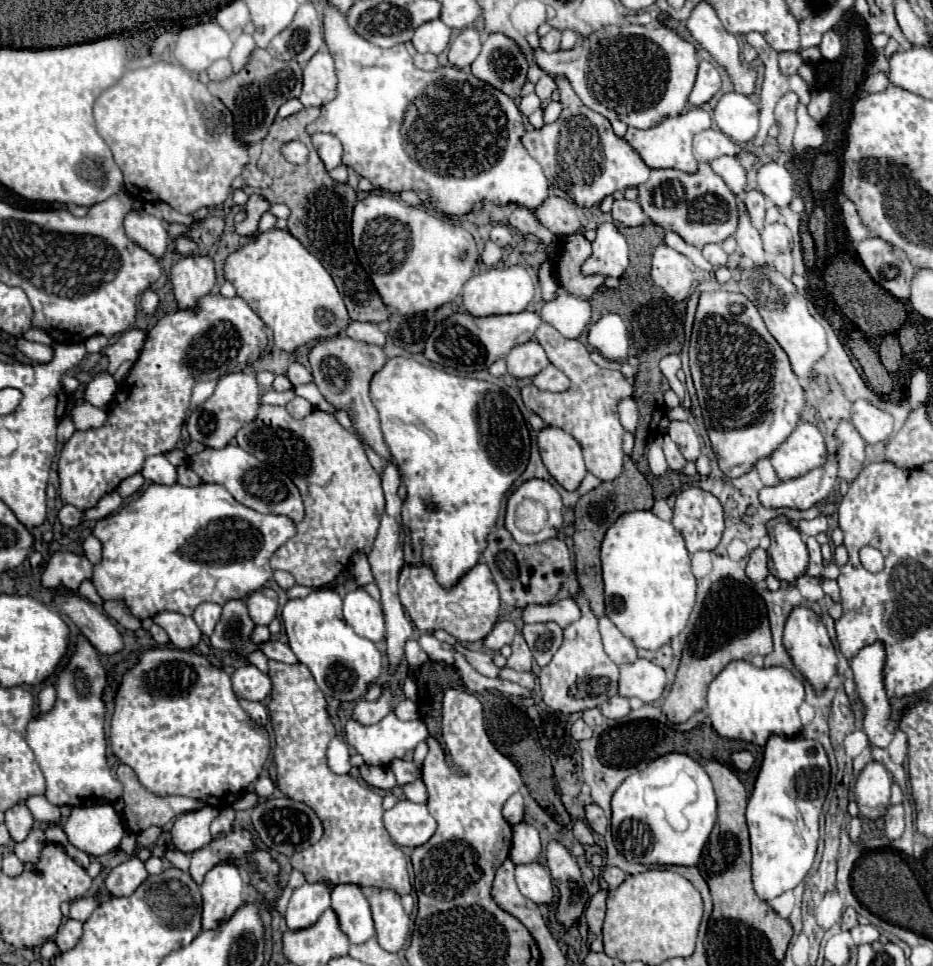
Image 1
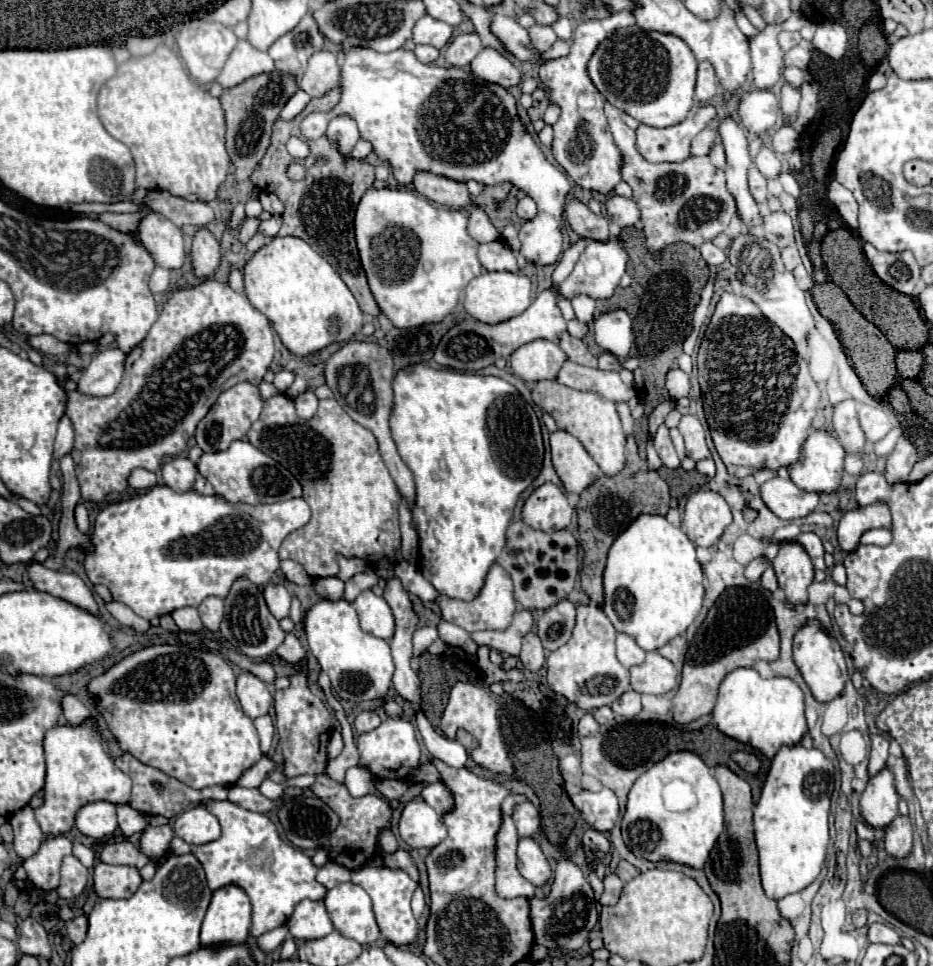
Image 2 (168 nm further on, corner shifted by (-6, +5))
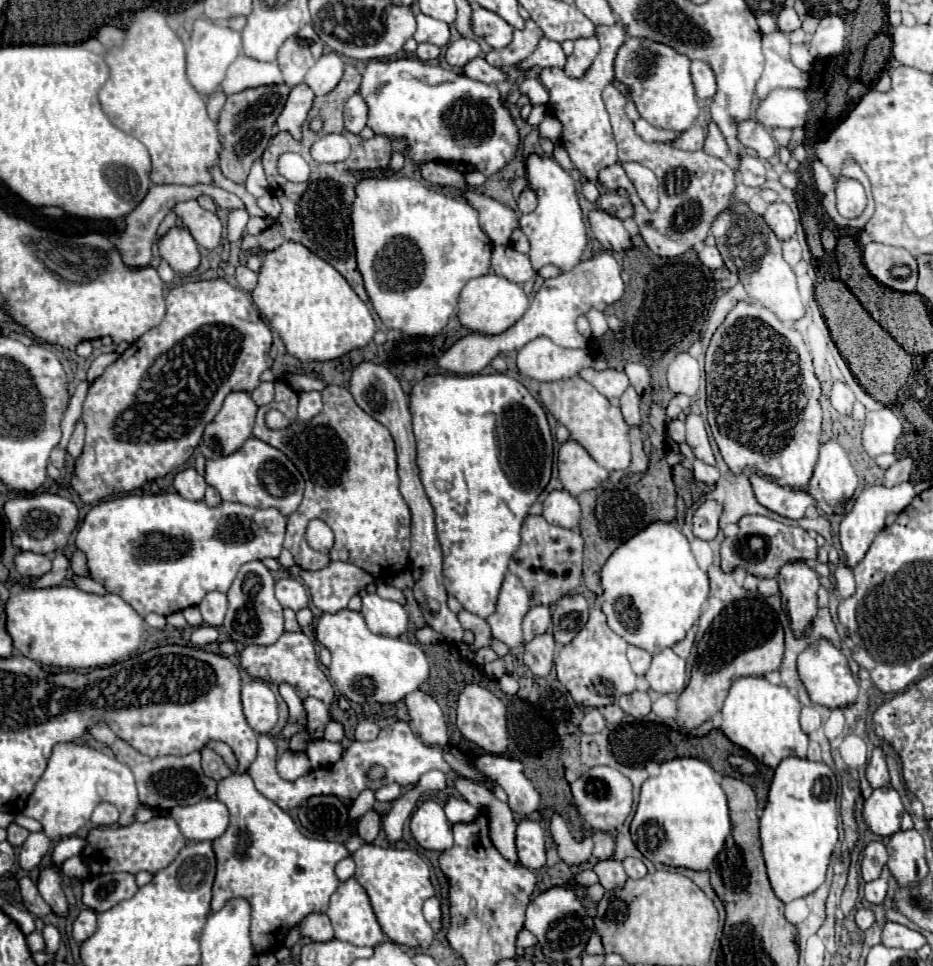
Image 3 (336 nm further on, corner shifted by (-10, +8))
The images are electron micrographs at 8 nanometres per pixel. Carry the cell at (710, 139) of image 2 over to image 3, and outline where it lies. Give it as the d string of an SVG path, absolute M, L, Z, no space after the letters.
M696 124L690 130L686 130L684 134L680 134L676 140L672 140L670 146L680 148L680 150L702 150L704 138L706 138L706 132Z

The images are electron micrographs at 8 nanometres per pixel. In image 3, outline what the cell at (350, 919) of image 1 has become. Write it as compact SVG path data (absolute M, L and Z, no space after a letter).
M354 878L342 882L330 896L330 908L326 914L338 940L354 946L378 946L384 940L384 932L376 922L370 900Z

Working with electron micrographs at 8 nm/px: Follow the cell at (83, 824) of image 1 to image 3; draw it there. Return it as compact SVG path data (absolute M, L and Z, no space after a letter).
M102 802L92 812L92 824L94 826L114 826L118 822L118 810L116 806Z

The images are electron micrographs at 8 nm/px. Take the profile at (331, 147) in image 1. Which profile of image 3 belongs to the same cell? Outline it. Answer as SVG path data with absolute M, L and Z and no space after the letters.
M354 94L344 106L346 130L360 134L360 130L366 126L366 120L368 120L368 106L364 104L364 98L360 94Z

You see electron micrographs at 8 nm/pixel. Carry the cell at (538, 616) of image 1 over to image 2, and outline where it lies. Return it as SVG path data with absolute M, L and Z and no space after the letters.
M618 633L618 637L616 637L616 657L624 667L634 667L634 665L644 663L646 651L640 649L638 643L632 637Z

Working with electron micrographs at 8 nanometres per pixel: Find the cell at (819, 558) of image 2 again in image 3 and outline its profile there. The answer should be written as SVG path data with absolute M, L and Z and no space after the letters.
M742 516L738 522L738 536L724 538L720 544L720 568L722 572L732 572L736 568L744 568L748 574L756 578L776 578L780 568L788 562L816 562L816 540L800 526L786 526L766 516Z

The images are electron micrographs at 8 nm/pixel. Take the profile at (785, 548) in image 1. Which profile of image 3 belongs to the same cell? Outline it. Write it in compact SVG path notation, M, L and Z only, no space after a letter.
M790 562L780 570L778 584L786 602L792 632L794 636L802 636L818 612L818 574L808 562Z

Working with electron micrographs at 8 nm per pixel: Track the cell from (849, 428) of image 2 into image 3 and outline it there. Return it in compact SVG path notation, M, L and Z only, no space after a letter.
M834 382L832 386L832 394L830 394L832 406L842 412L842 414L850 414L852 412L852 404L854 404L854 392L844 384L844 382Z

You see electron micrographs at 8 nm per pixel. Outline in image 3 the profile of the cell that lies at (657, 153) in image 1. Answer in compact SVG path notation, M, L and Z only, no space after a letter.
M638 118L638 120L634 122L634 128L636 128L636 132L640 134L640 138L644 138L646 142L670 142L670 140L674 140L674 138L678 136L676 132L668 132L668 130L654 128L654 126L650 126L646 120L642 120L642 118Z

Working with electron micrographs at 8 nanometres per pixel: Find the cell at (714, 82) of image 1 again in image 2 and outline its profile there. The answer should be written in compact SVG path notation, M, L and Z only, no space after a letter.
M702 61L698 65L698 81L696 81L696 101L708 101L716 95L716 89L718 89L718 79L716 79L716 73L714 73L714 67L712 63L708 61Z

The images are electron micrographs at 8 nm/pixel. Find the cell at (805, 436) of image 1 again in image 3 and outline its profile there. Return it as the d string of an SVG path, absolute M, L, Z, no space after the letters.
M838 442L820 446L820 458L810 478L808 494L816 500L824 514L844 514L846 502L858 486L856 470L850 464L846 450Z

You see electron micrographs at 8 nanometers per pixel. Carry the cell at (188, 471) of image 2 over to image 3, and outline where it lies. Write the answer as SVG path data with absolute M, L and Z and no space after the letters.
M186 468L176 474L174 488L186 500L202 500L204 492L206 492L206 482L194 468Z

